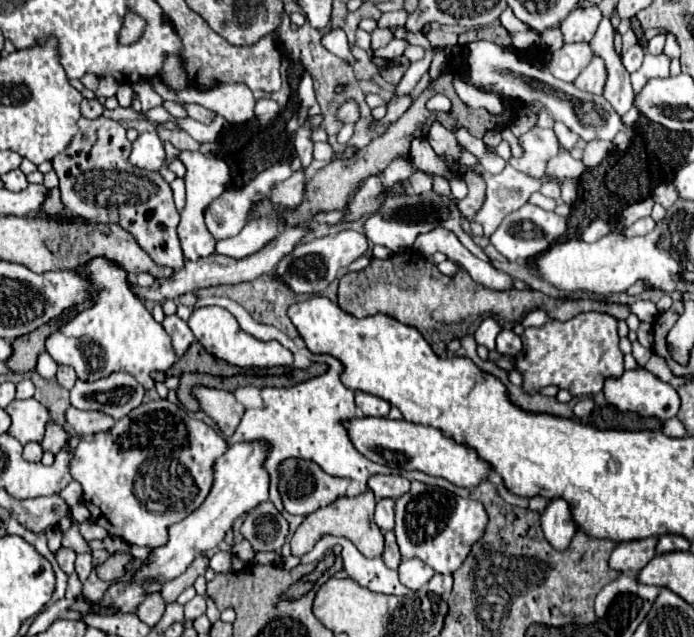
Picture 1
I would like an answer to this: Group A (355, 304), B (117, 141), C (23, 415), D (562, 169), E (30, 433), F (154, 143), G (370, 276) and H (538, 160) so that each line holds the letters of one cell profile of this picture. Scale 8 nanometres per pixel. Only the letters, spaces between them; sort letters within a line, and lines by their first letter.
A G
B
C E
D
F
H

